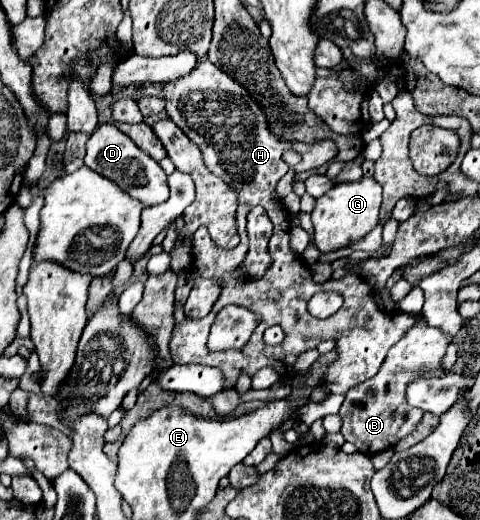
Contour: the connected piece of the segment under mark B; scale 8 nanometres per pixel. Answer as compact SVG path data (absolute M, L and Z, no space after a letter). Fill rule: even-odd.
M416 321L386 355L386 361L376 377L352 387L346 393L346 399L340 409L342 417L342 435L346 441L354 443L362 453L376 455L384 449L392 449L400 439L410 435L420 423L424 411L414 409L406 403L406 385L420 377L422 371L440 369L440 361L446 353L446 347L452 343L452 337L446 337L442 329L426 325L426 321Z

